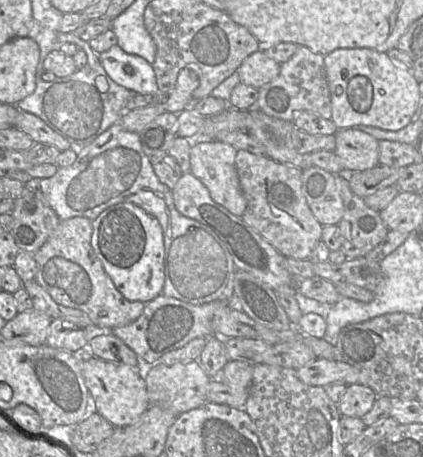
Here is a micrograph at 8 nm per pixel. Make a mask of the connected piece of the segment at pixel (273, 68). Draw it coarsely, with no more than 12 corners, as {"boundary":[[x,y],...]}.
{"boundary":[[259,50],[237,72],[260,89],[277,77],[281,64]]}

